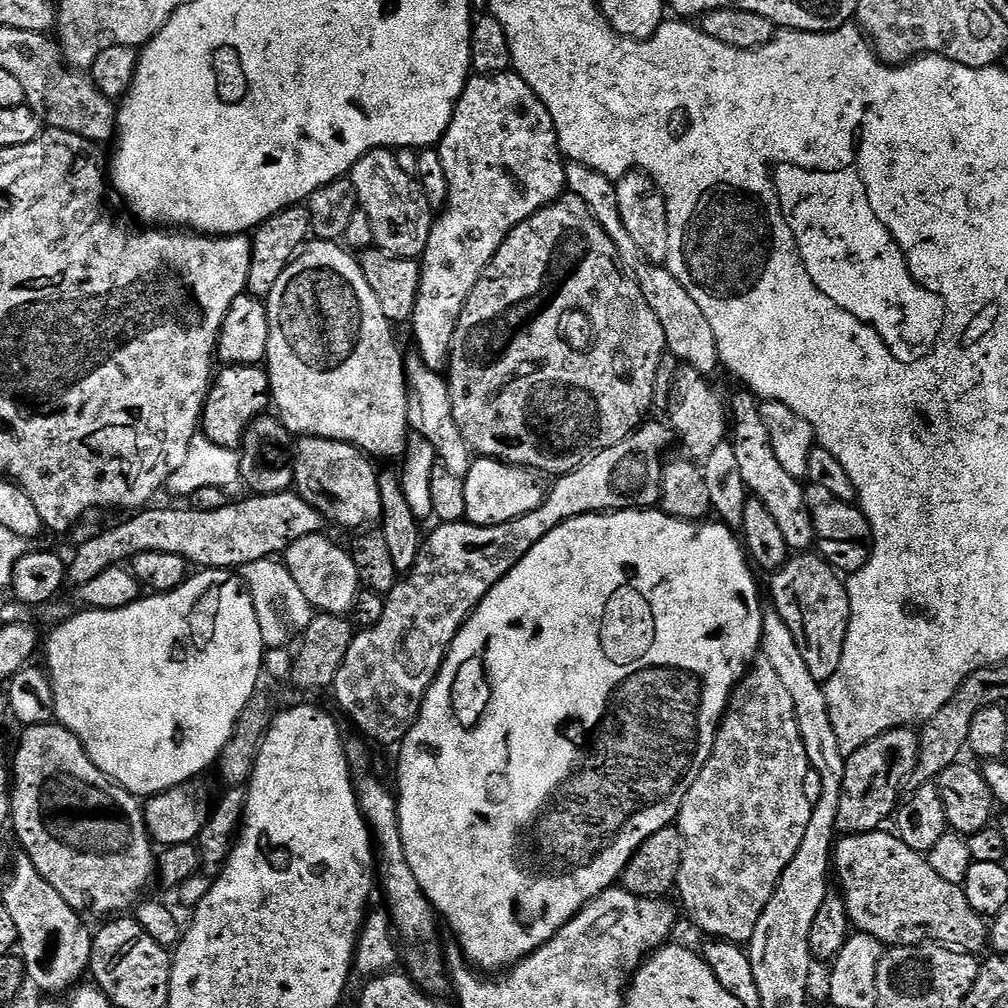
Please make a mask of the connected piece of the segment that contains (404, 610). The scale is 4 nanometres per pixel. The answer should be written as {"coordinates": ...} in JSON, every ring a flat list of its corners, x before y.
{"coordinates":[[645,422,622,442,618,442,614,446,610,446,606,450,596,453,589,460,584,461,580,467,574,469,573,472,567,472,565,476,559,477,549,487,548,497,542,502,542,506,538,506,538,510,530,510,530,514,526,514,522,518,514,518,510,522,502,522,498,526,478,526,477,524,469,524,461,522,459,524,442,524,437,523,436,529,432,533,427,533,426,539,423,541,422,550,417,555,417,562,413,566,412,571,407,573,403,578,397,579,394,590,390,590,384,597,384,609,382,616,378,619,376,625,369,627,367,630,360,630,353,635,350,642,349,650,341,662,341,668,337,672,336,680,331,684,331,691,336,691,336,700,340,703,340,708,356,723,356,728,361,737,367,738,373,745,376,744,392,744,399,745,404,736,411,730,412,724,416,720,416,716,420,712,422,702,426,698,428,688,436,680,436,675,440,672,440,667,444,665,444,659,448,657,448,648,452,644,453,638,460,633,460,627,468,620,469,616,476,611,476,606,482,602,482,598,486,598,486,594,491,588,498,583,510,571,516,563,520,561,542,538,546,538,546,534,550,534,550,530,554,530,559,524,565,524,568,520,573,520,575,516,585,516,588,512,620,512,623,508,650,508,655,509,660,504,660,477,661,469,656,466,656,455,659,454,660,448,664,448,668,444,668,436,670,437,670,428,667,423,651,424]]}

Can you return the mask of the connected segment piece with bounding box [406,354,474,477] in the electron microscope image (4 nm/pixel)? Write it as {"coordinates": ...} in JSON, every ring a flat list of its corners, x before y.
{"coordinates":[[412,354,406,360,406,383,408,385,408,426,415,435,426,438,430,446,434,446,436,459,450,474,463,476,467,474,474,459,466,438,458,430,458,422,454,422,454,410,450,402,448,381,441,373,427,368,419,355]]}

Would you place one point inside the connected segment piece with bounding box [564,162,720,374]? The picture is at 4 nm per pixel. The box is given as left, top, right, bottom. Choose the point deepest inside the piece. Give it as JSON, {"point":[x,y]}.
{"point":[689,339]}

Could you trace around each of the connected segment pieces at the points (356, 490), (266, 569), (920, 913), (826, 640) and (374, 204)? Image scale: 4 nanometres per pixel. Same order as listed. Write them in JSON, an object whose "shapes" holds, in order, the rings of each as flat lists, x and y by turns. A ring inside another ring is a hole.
{"shapes":[[[321,436,299,437,294,444,294,491,312,504,325,521,333,520,344,528,367,529,380,520,382,510,378,472,371,463,353,444]],[[268,557,246,563,240,569,240,576,245,587,255,597,255,614,258,616,258,626,261,627,262,640,267,649,284,648,292,630,303,632,315,617,312,604,308,603,283,561]],[[891,831,853,832,835,841,831,867,834,880,840,883,839,895,844,897,851,927,878,938,885,946,897,944,942,944,962,952,980,954,990,944,990,928,985,917,978,915,970,906,963,887,941,878,934,866,928,864,927,855,910,850]],[[792,554,788,560,771,573,772,604,771,607,790,626,790,634,794,634,794,642,798,642,798,650,802,650,802,659,810,674,821,682,827,682,838,670,838,662,842,662,842,650,846,646,848,633,848,619,850,618,850,598,848,597,847,583,841,573,831,568,819,554]],[[377,150,366,153,352,167,350,179,357,194,359,211,364,212,366,218,370,218,375,247,398,260,419,261,430,238,434,211,419,183,398,166,395,151]]]}

